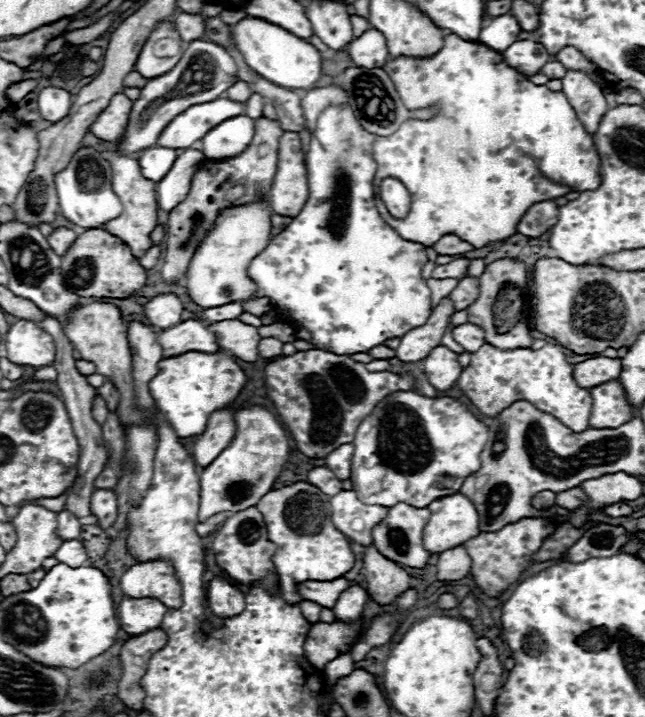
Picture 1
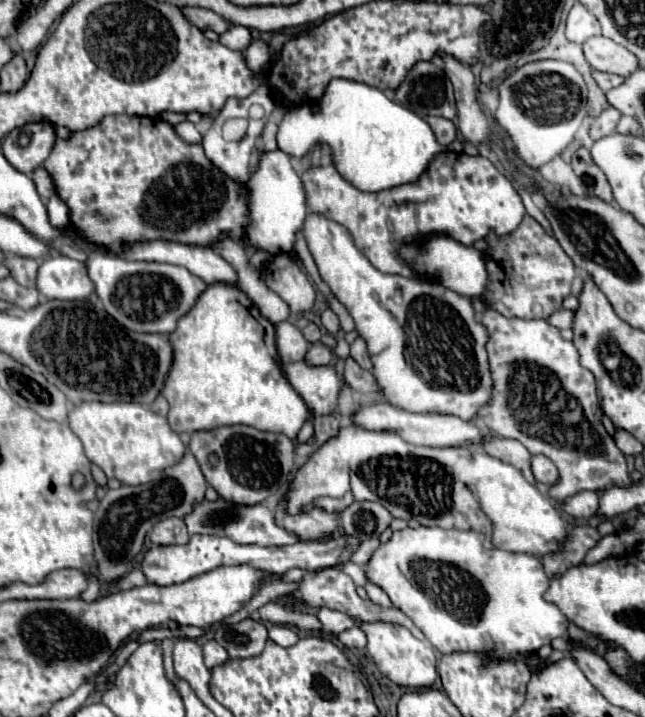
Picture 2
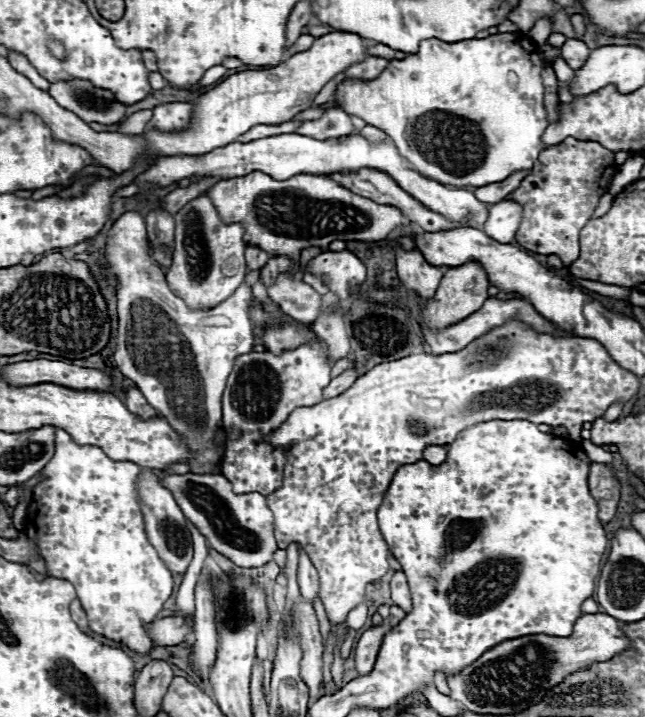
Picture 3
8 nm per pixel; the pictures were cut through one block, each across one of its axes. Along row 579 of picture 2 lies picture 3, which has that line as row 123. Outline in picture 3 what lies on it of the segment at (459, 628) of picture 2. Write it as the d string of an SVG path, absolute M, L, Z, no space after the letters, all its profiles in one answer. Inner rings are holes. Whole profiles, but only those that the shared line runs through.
M494 34L494 36L482 38L482 40L472 38L472 40L462 40L462 42L442 42L438 38L428 38L428 40L420 42L420 50L416 54L410 54L404 60L390 60L390 64L374 80L342 80L336 88L334 102L344 112L348 112L352 116L360 116L362 120L366 120L366 124L372 124L372 126L384 130L394 140L400 156L404 156L416 168L418 174L422 174L430 180L438 180L442 184L478 188L478 186L506 180L514 172L530 170L534 166L534 160L542 152L540 136L542 136L542 130L546 130L546 126L548 126L546 110L544 110L544 102L542 102L542 96L544 96L544 86L542 86L542 76L540 76L542 68L544 68L544 62L538 56L536 46L520 34Z

